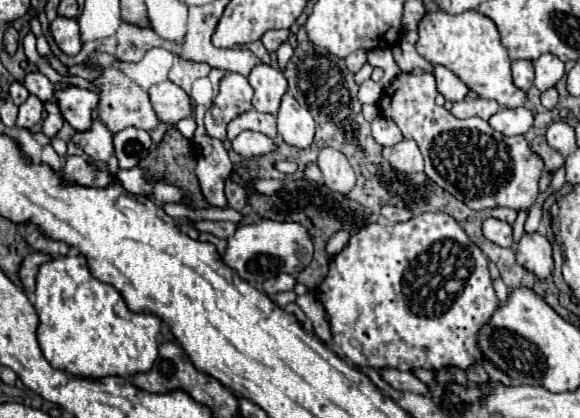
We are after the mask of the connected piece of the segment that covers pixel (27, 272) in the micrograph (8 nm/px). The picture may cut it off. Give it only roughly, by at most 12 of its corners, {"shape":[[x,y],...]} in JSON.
{"shape":[[30,253],[20,265],[18,279],[28,295],[34,293],[38,267],[48,253]]}

